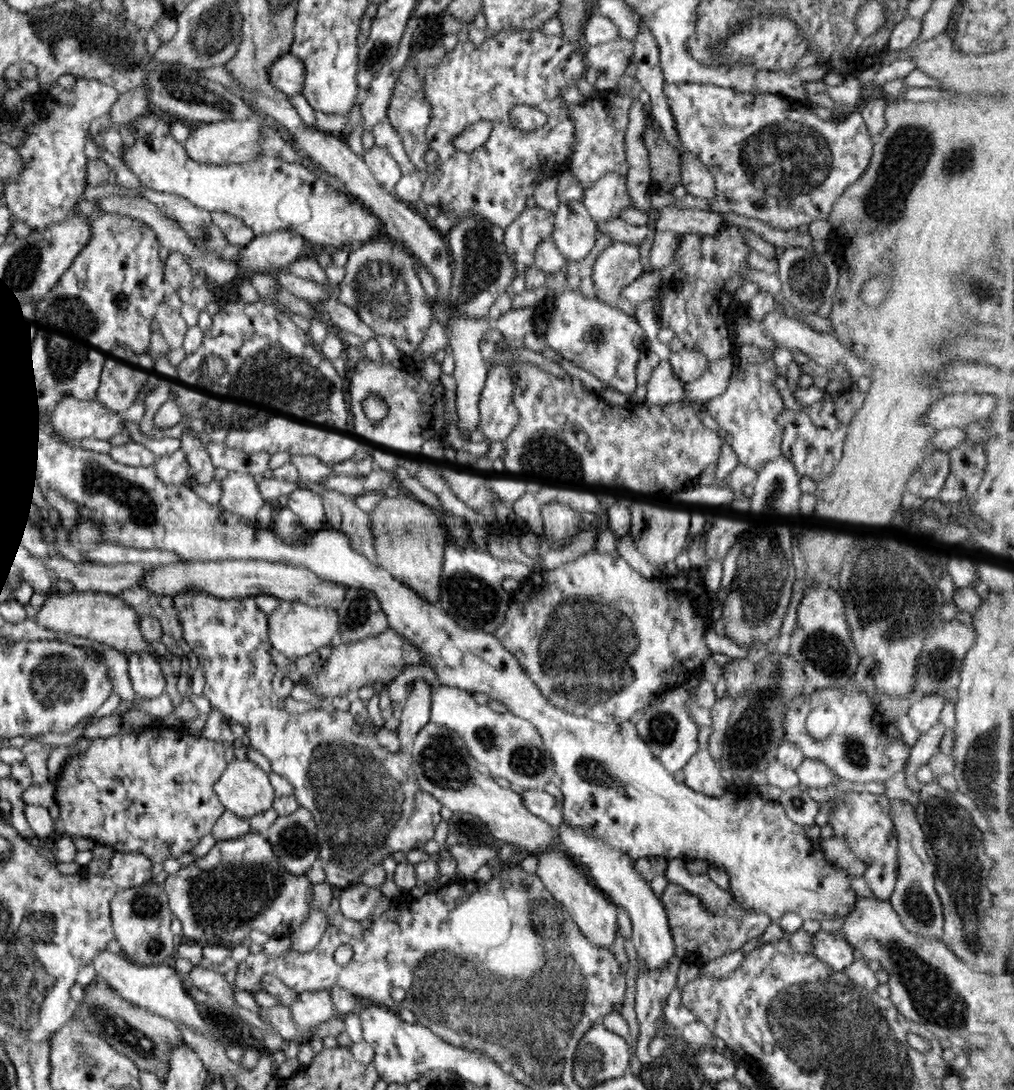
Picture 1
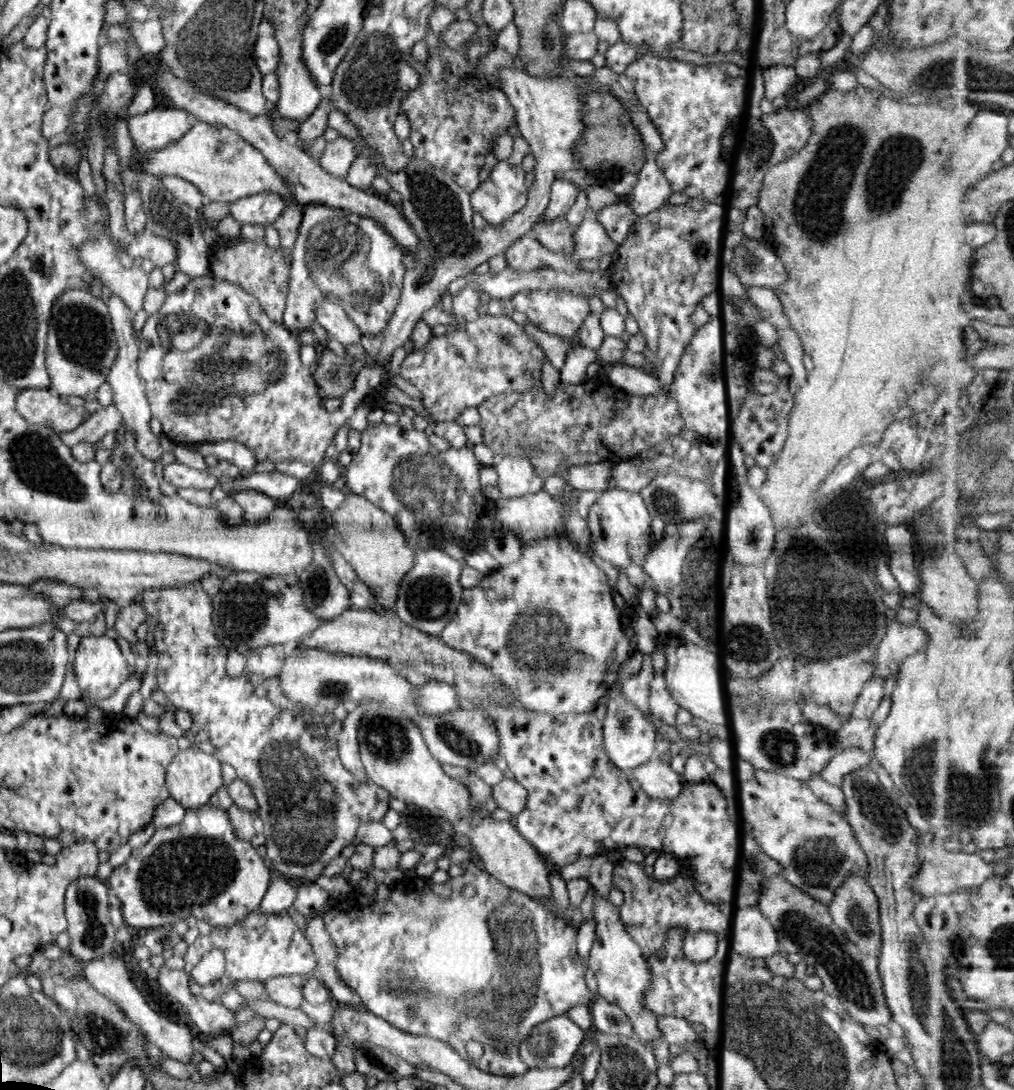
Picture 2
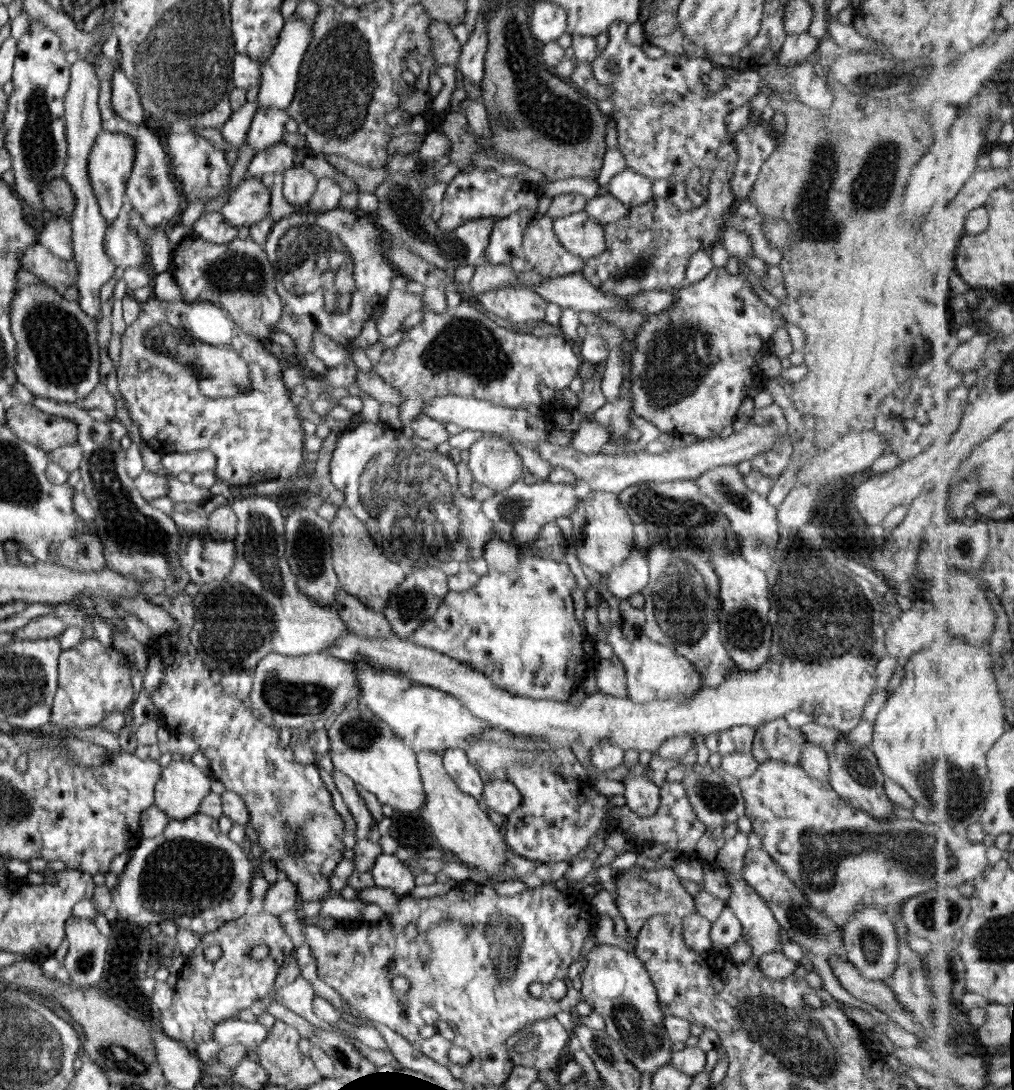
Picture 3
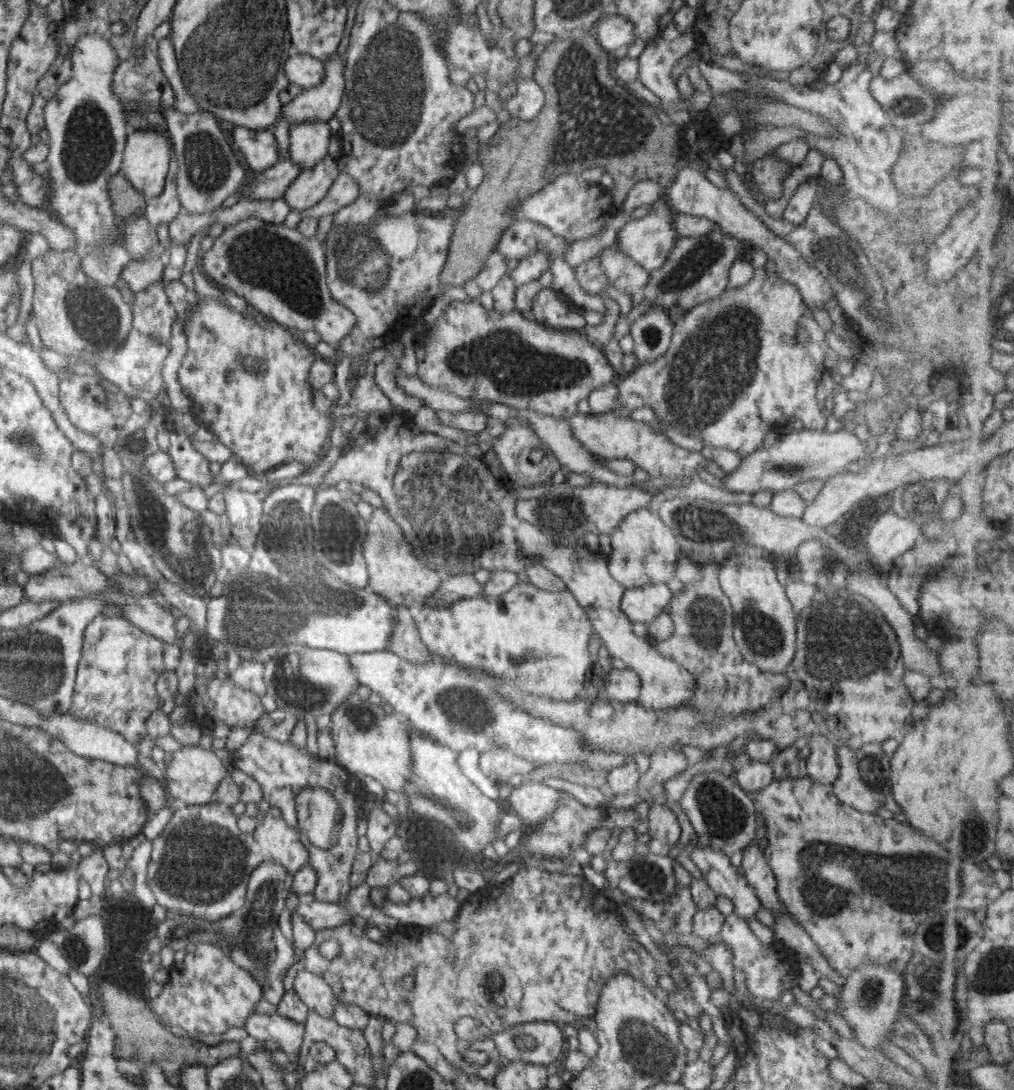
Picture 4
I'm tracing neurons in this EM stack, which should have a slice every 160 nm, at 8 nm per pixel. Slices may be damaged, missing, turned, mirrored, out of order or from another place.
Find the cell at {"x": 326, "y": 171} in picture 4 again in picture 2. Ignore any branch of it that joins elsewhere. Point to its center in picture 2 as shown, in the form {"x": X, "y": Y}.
{"x": 263, "y": 209}

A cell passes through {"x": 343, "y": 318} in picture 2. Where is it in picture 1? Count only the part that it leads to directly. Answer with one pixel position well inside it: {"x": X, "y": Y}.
{"x": 344, "y": 316}

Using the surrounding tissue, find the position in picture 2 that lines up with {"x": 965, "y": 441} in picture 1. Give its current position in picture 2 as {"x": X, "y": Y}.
{"x": 914, "y": 415}

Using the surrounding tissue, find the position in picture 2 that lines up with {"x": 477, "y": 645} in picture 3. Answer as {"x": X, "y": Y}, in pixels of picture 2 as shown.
{"x": 496, "y": 639}

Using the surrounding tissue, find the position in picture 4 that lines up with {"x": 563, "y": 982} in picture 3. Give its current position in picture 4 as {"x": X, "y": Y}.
{"x": 569, "y": 990}

